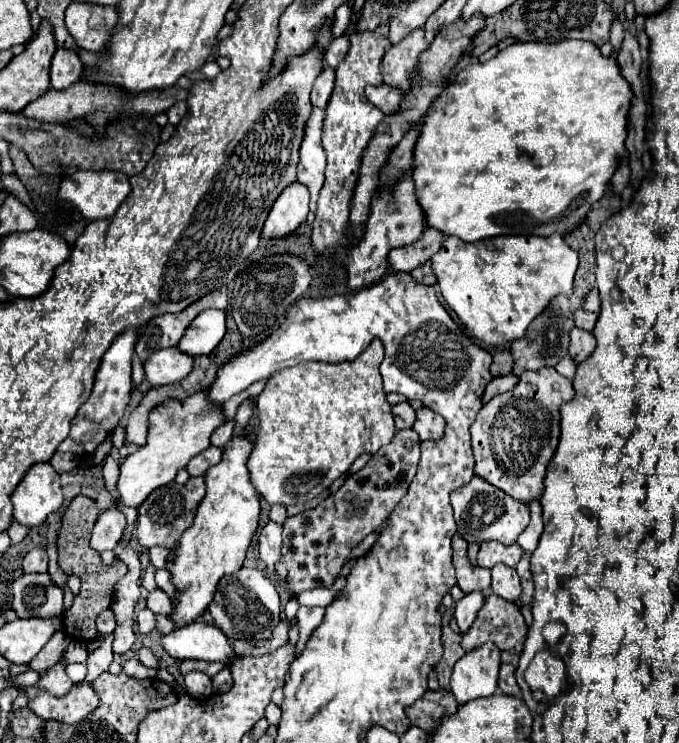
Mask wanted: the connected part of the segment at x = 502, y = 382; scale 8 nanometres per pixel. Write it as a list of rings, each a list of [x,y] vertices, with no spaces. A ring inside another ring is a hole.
[[[509,373],[509,377],[495,377],[495,379],[485,387],[483,403],[487,403],[487,401],[489,401],[493,395],[497,395],[497,393],[505,393],[505,391],[513,389],[513,387],[517,385],[517,381],[519,381],[519,377],[513,375],[513,373]]]

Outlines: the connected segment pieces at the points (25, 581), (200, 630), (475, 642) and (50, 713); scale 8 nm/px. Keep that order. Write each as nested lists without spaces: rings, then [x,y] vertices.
[[[49,573],[21,575],[13,583],[13,611],[21,619],[53,619],[63,611],[63,589],[57,587]]]
[[[193,621],[185,627],[175,629],[161,641],[163,649],[173,659],[203,659],[229,663],[235,655],[227,635],[213,623]]]
[[[489,595],[475,623],[467,633],[463,633],[463,649],[471,651],[485,641],[493,641],[501,651],[515,649],[527,635],[527,625],[519,613],[519,605],[505,601],[501,597]]]
[[[73,685],[65,697],[39,693],[31,701],[31,709],[41,719],[57,719],[63,723],[77,723],[99,705],[99,697],[91,685]]]

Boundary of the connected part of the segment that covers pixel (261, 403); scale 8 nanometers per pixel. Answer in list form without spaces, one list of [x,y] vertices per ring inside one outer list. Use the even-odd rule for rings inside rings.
[[[373,339],[373,343],[353,361],[301,361],[301,365],[281,369],[281,373],[269,377],[263,393],[257,397],[259,431],[247,461],[251,483],[269,505],[307,503],[325,491],[339,475],[343,475],[361,453],[377,453],[381,445],[387,445],[393,439],[395,419],[391,405],[385,399],[383,377],[379,373],[383,355],[383,343]]]

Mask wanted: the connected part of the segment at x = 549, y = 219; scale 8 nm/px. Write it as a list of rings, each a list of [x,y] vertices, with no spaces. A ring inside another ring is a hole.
[[[563,41],[563,43],[513,43],[499,51],[487,63],[471,63],[461,69],[453,83],[447,85],[441,95],[433,101],[421,137],[415,145],[415,171],[413,181],[417,187],[417,199],[425,209],[425,219],[429,227],[439,229],[441,233],[455,235],[463,241],[479,241],[499,235],[561,235],[565,237],[573,229],[577,229],[591,211],[593,203],[597,203],[621,161],[627,157],[625,137],[627,137],[627,113],[631,107],[633,89],[621,75],[621,67],[613,57],[605,57],[601,49],[591,41]]]

